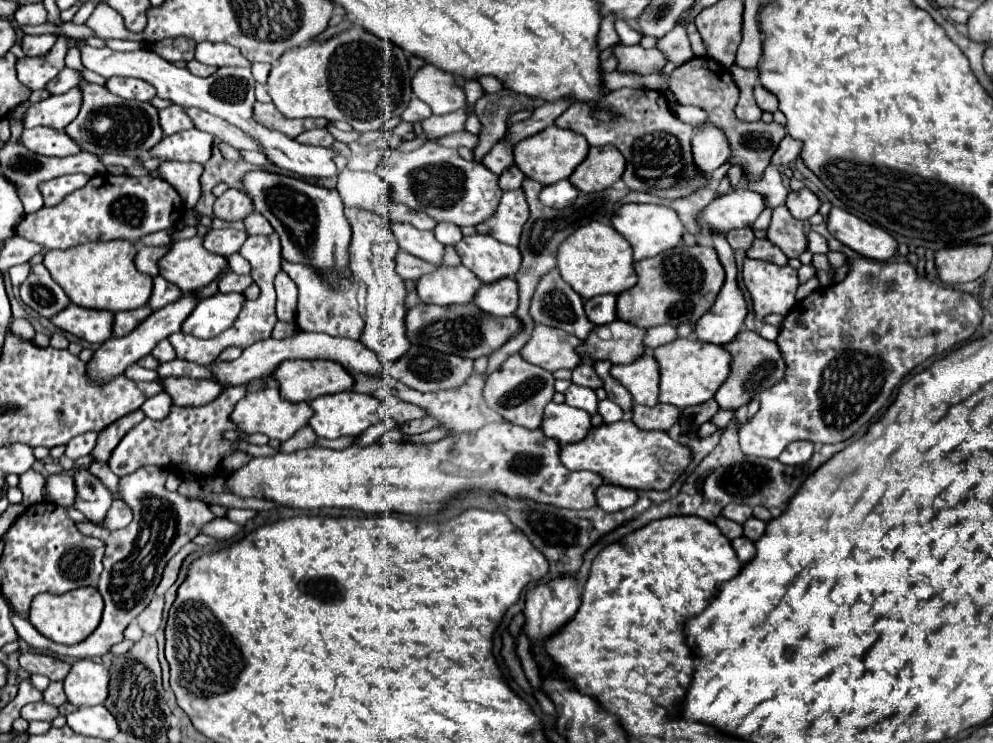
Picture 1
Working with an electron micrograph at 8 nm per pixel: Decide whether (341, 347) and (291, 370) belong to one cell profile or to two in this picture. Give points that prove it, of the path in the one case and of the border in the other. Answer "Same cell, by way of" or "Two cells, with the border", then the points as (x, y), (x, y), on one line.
Two cells, with the border (273, 375), (279, 364), (292, 359), (334, 360), (342, 364), (347, 372), (354, 375)

